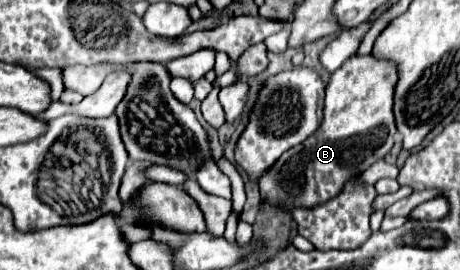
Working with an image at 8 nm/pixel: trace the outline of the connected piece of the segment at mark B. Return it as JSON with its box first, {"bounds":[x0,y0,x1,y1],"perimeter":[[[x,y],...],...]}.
{"bounds":[261,54,397,206],"perimeter":[[[353,54],[337,72],[331,74],[331,80],[327,84],[325,94],[325,118],[319,126],[319,130],[307,138],[301,146],[295,146],[287,150],[273,170],[261,178],[261,194],[269,198],[273,204],[285,204],[285,206],[317,206],[339,194],[343,188],[343,182],[365,172],[373,162],[385,158],[385,154],[393,148],[393,136],[397,132],[395,128],[395,116],[393,116],[393,94],[397,84],[397,64],[391,60],[375,58],[373,54],[361,56]]]}

